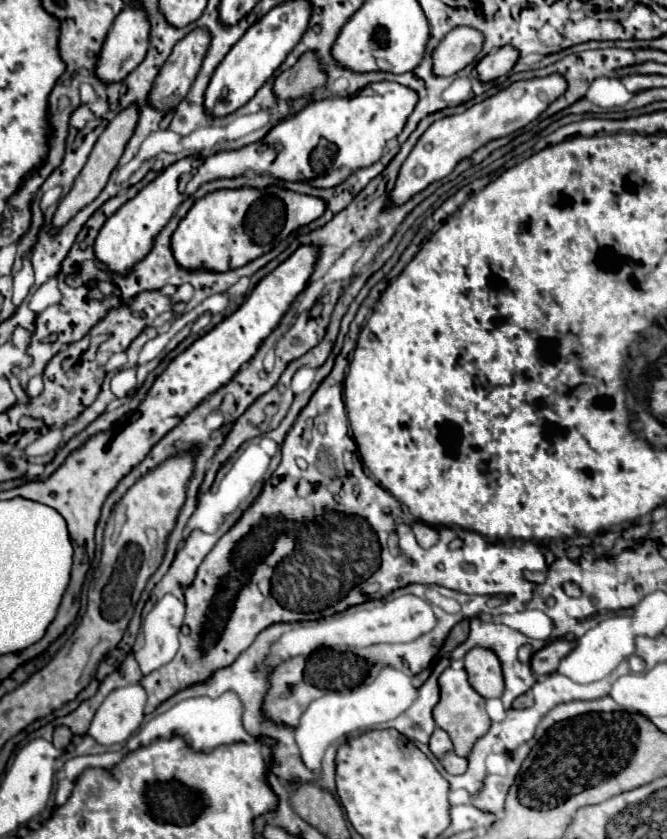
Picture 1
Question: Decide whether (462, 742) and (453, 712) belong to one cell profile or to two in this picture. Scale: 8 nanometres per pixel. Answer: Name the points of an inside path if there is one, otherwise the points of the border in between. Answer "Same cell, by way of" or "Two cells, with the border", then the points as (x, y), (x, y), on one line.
Same cell, by way of (460, 727)

